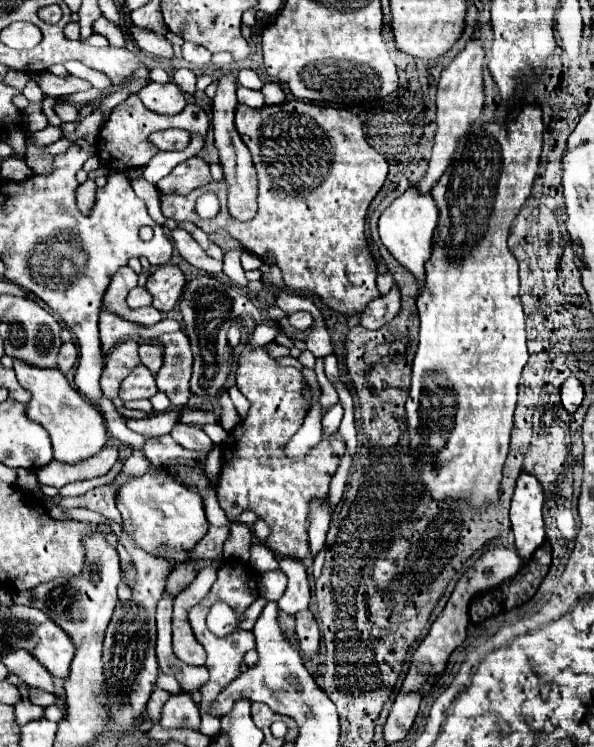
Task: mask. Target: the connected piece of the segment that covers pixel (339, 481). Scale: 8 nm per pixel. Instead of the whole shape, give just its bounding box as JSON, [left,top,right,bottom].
[328,451,352,509]

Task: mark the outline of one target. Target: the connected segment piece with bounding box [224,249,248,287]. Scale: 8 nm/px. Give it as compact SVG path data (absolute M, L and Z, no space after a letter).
M232 249L226 253L226 259L224 259L224 273L240 287L246 287L248 285L248 279L244 275L244 269L242 265L238 265L238 249Z

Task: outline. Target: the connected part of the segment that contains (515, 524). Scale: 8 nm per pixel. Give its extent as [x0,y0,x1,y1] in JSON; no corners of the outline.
[510,471,544,561]

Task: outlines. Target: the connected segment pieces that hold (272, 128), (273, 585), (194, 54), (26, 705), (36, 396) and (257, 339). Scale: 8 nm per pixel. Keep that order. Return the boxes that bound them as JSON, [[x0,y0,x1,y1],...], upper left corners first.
[[160,101,388,315],[260,569,286,601],[182,41,210,65],[14,699,44,725],[14,359,108,463],[250,321,281,347]]

